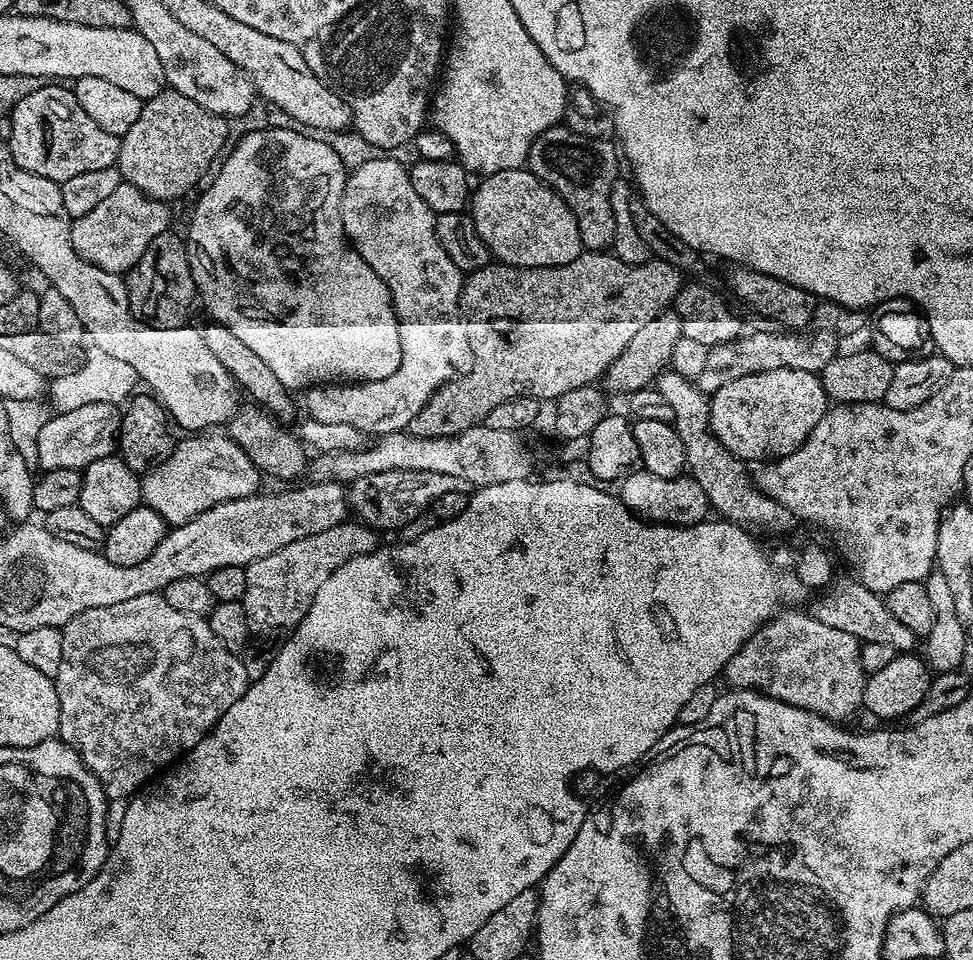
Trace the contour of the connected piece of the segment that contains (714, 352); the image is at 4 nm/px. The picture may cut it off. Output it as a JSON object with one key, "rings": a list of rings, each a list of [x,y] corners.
{"rings":[[[817,327],[815,331],[805,334],[800,330],[783,330],[780,333],[762,333],[756,330],[752,332],[753,336],[745,334],[737,340],[716,344],[708,349],[706,367],[702,374],[696,376],[694,383],[704,393],[713,394],[732,379],[758,374],[760,371],[787,368],[819,374],[823,368],[830,366],[830,362],[841,351],[842,340],[835,331],[827,328]]]}

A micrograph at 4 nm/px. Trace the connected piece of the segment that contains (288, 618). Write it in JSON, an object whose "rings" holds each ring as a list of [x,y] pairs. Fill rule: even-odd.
{"rings":[[[345,522],[338,526],[330,526],[330,530],[322,530],[322,534],[310,534],[310,538],[298,538],[298,542],[290,542],[290,546],[282,546],[274,554],[266,554],[266,558],[258,558],[246,567],[246,594],[243,606],[246,610],[246,622],[250,622],[253,634],[272,632],[275,628],[291,630],[302,622],[306,610],[310,610],[310,602],[314,602],[314,594],[318,594],[318,586],[338,570],[347,560],[355,556],[369,556],[378,547],[377,529],[359,522]]]}

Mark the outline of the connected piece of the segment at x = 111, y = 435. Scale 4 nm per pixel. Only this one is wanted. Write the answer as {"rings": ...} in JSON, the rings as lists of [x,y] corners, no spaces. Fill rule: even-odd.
{"rings":[[[93,398],[90,402],[80,404],[77,408],[63,409],[60,416],[49,415],[44,421],[42,430],[38,430],[38,465],[43,471],[85,469],[90,462],[98,462],[98,458],[106,458],[117,451],[120,439],[121,409],[115,408],[113,401],[108,398]]]}

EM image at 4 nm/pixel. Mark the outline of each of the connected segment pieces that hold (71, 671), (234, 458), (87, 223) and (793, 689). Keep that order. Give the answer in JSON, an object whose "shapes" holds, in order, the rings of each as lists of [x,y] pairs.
{"shapes":[[[[155,592],[138,594],[138,598],[129,598],[127,602],[114,602],[114,606],[87,608],[82,610],[82,614],[70,618],[70,622],[62,629],[62,666],[58,666],[58,674],[54,679],[60,707],[59,739],[71,744],[79,752],[84,765],[98,777],[104,786],[104,793],[112,802],[124,802],[135,796],[153,777],[175,765],[194,745],[202,742],[202,738],[211,732],[222,714],[226,714],[226,710],[230,710],[230,706],[234,706],[234,702],[242,698],[250,683],[243,659],[237,653],[226,650],[222,642],[218,642],[218,637],[214,630],[210,630],[205,617],[182,614],[182,610],[174,610],[174,606],[166,602],[163,594]]],[[[188,434],[177,443],[176,449],[157,468],[143,477],[140,485],[140,494],[143,503],[149,508],[153,508],[169,526],[184,524],[188,520],[194,519],[198,514],[218,506],[222,502],[230,502],[234,498],[246,498],[257,495],[256,488],[262,481],[262,473],[256,468],[254,462],[227,435],[221,434]]],[[[121,182],[118,190],[98,202],[90,214],[82,214],[72,220],[72,245],[78,255],[86,262],[107,272],[127,274],[146,254],[146,246],[158,238],[158,234],[169,231],[169,205],[162,200],[151,200],[133,184]]],[[[788,610],[788,612],[783,616],[783,614],[777,614],[772,617],[771,620],[768,621],[764,627],[760,628],[759,631],[755,633],[744,644],[744,647],[740,649],[740,652],[734,656],[724,667],[723,675],[724,678],[727,678],[729,687],[739,691],[758,691],[763,693],[765,696],[774,697],[776,700],[781,700],[782,702],[786,702],[787,704],[793,704],[794,706],[798,706],[802,710],[810,710],[814,714],[818,714],[819,716],[824,716],[828,720],[833,722],[844,722],[847,716],[852,716],[857,711],[858,713],[861,711],[862,705],[864,703],[864,685],[866,683],[866,675],[862,666],[862,658],[860,657],[860,647],[861,642],[856,640],[855,637],[850,634],[846,634],[843,630],[836,630],[831,626],[826,626],[825,623],[820,622],[815,619],[812,614],[809,614],[807,611],[804,612],[792,612],[796,610]]]]}

